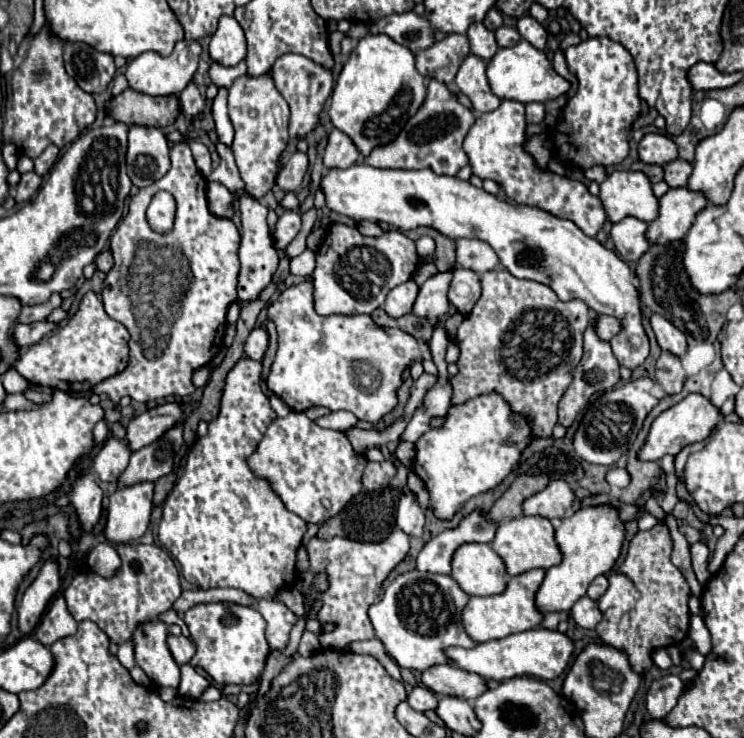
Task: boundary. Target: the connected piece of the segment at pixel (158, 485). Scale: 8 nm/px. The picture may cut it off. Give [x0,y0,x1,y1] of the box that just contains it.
[153,475,175,507]

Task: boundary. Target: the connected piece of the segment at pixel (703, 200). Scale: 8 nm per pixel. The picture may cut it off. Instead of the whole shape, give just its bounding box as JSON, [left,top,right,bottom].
[647,187,707,243]

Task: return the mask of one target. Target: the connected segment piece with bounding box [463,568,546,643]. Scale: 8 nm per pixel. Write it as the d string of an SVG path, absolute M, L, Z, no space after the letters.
M540 568L532 569L517 577L509 577L507 589L501 595L469 597L469 603L463 609L463 623L465 623L471 639L475 639L477 643L483 643L483 641L503 639L507 635L539 627L543 621L543 613L535 607L535 595L541 587L545 573L546 571Z

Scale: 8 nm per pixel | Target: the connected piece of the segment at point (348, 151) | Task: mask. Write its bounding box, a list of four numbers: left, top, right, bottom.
[323,129,361,169]

